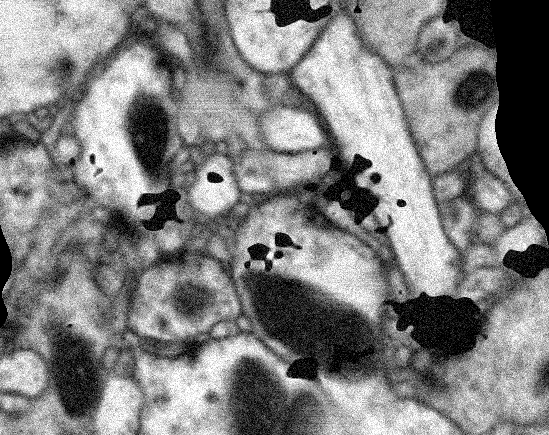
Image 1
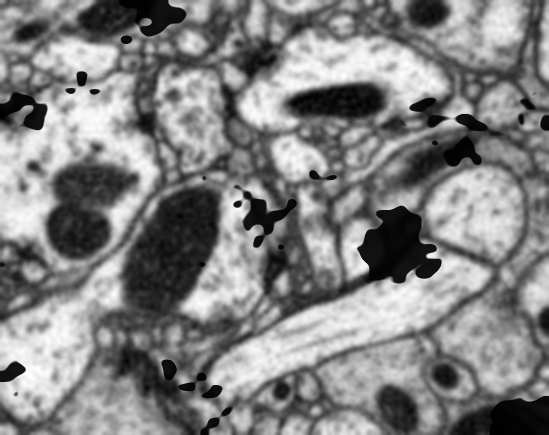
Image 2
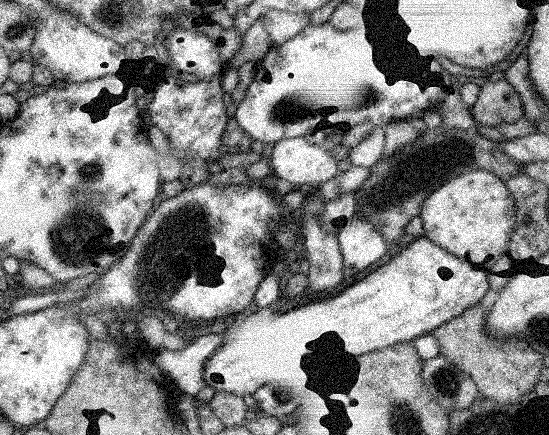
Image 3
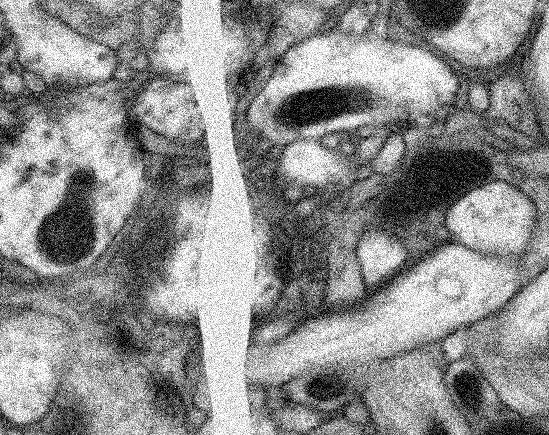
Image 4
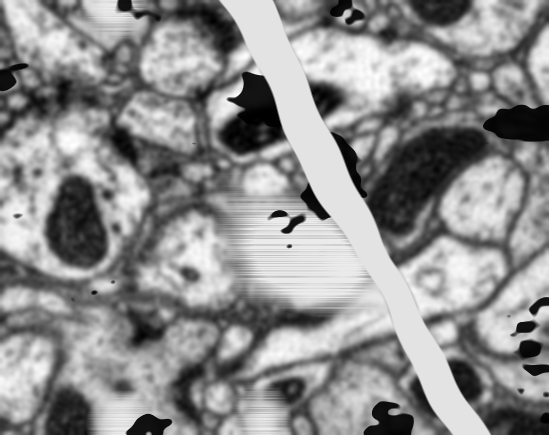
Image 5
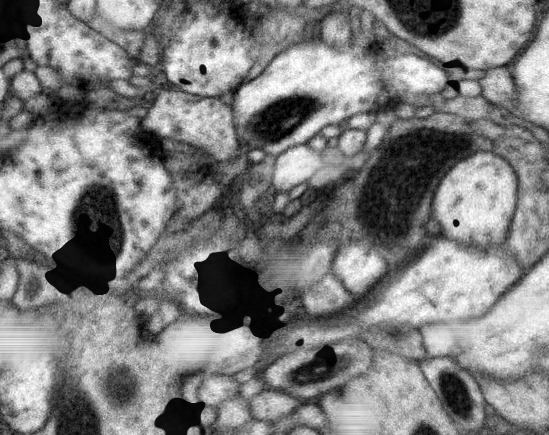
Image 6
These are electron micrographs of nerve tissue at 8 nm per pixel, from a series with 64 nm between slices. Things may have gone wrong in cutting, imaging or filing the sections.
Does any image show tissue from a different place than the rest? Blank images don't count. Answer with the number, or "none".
none

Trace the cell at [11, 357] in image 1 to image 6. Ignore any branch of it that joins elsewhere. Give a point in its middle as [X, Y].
[125, 3]

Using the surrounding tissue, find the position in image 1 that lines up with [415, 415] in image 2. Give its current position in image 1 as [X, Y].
[479, 71]

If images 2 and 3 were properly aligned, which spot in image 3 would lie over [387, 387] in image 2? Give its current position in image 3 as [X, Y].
[392, 399]

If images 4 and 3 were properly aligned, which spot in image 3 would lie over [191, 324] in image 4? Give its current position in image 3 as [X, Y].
[217, 317]

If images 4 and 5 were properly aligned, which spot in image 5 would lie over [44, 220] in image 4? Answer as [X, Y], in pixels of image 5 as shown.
[47, 223]

